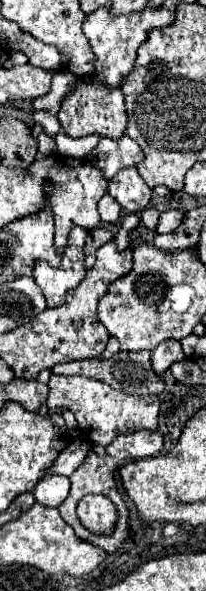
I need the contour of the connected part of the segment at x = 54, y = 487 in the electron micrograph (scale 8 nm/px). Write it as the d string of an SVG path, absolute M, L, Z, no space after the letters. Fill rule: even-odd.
M48 476L46 480L42 480L42 484L38 484L38 488L34 488L34 496L42 506L54 506L58 508L70 490L70 480L66 476Z

